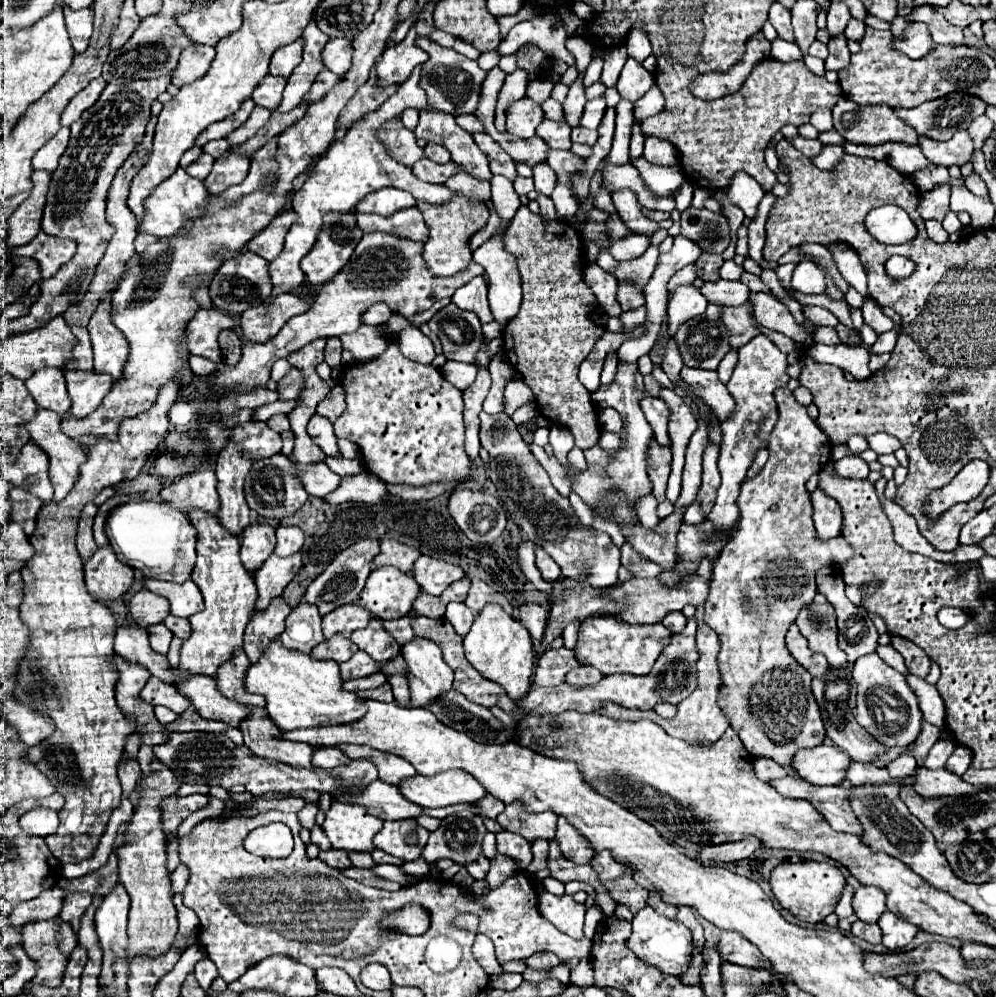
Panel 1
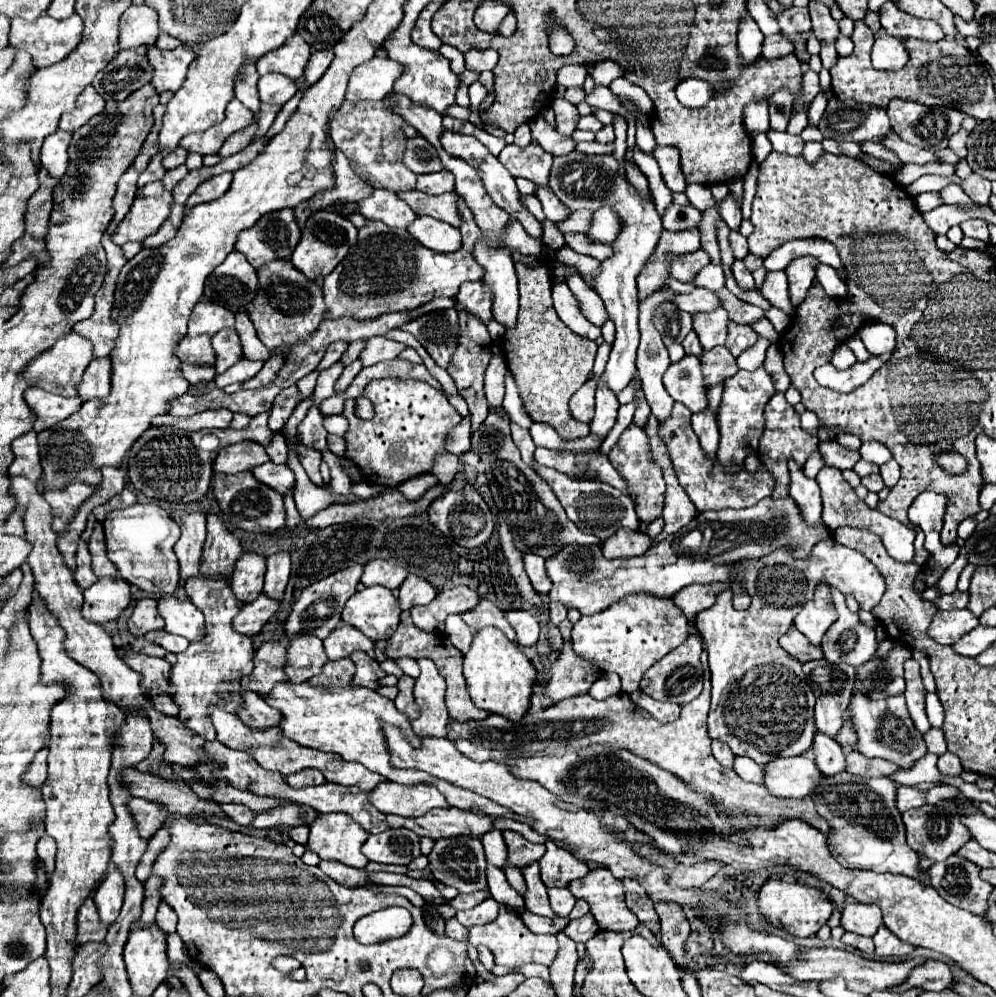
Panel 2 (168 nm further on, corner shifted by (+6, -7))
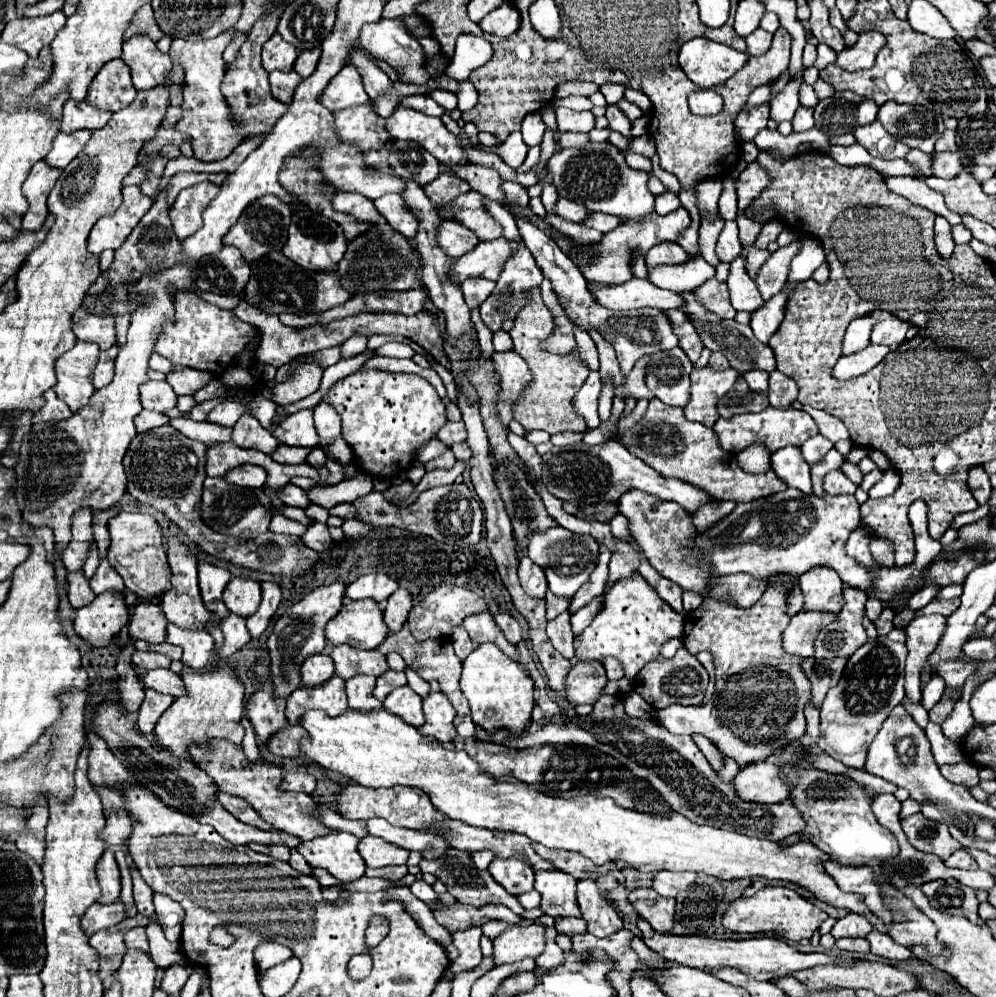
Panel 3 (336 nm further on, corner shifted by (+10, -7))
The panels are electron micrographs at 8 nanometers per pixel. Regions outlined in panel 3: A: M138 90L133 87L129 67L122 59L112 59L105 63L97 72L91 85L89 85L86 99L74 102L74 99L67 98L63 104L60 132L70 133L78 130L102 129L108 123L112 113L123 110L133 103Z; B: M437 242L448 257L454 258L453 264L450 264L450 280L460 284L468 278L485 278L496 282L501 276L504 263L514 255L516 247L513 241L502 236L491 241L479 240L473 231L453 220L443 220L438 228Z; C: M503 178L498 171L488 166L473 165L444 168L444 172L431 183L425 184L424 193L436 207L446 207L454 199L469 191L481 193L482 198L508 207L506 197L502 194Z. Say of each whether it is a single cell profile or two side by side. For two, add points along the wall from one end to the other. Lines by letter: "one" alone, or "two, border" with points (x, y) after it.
A: two, border (84, 101), (93, 107), (100, 110), (108, 110), (111, 113)
B: two, border (482, 241), (464, 254), (454, 258)
C: two, border (444, 172), (448, 171), (459, 176), (471, 189)

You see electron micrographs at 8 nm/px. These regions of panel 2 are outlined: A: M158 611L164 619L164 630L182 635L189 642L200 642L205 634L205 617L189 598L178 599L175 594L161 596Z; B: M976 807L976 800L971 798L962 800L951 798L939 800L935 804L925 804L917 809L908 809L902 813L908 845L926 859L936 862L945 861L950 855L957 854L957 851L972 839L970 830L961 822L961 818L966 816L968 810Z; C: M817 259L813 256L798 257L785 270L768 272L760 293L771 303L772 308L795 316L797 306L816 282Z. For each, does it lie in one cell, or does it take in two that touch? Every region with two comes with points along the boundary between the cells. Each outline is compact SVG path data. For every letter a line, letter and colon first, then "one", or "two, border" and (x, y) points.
A: one
B: one
C: two, border (784, 270), (787, 277), (788, 297), (796, 307)

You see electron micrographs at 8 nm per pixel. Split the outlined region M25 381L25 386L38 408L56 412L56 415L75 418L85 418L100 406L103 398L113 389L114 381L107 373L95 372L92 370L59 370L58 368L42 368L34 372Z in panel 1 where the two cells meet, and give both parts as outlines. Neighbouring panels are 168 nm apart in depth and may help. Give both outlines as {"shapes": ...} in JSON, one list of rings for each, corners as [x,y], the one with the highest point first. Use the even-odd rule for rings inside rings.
{"shapes":[[[[42,368],[24,381],[38,408],[56,412],[58,416],[68,416],[72,400],[67,391],[63,370]]],[[[66,370],[67,391],[72,400],[68,415],[75,418],[85,418],[100,406],[103,398],[113,389],[114,381],[107,373],[92,370]]]]}

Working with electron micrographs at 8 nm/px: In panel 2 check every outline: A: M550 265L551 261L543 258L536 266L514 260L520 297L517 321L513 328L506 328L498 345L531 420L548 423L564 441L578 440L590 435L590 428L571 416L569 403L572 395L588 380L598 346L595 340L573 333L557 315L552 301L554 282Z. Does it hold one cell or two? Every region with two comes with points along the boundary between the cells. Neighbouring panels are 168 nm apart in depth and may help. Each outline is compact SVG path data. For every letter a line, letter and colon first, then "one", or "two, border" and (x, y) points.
A: one

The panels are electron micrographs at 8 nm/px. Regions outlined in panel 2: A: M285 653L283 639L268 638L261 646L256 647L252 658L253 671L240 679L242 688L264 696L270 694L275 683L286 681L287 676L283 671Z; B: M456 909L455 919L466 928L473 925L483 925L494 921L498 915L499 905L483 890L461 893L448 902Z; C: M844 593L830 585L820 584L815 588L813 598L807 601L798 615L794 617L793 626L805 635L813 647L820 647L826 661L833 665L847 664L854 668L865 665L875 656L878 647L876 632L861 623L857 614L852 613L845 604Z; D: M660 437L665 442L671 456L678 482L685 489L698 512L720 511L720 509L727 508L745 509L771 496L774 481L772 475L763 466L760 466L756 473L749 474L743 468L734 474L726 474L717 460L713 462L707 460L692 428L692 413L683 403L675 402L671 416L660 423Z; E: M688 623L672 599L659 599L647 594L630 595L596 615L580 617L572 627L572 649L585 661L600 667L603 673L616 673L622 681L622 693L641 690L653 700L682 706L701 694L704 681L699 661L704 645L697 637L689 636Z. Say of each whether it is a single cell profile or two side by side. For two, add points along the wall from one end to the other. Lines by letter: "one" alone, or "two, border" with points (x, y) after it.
A: one
B: two, border (489, 896), (475, 906), (456, 910)
C: two, border (830, 588), (831, 602), (837, 616), (824, 633), (820, 647)
D: one
E: two, border (690, 636), (667, 652), (644, 673), (639, 682), (640, 689)

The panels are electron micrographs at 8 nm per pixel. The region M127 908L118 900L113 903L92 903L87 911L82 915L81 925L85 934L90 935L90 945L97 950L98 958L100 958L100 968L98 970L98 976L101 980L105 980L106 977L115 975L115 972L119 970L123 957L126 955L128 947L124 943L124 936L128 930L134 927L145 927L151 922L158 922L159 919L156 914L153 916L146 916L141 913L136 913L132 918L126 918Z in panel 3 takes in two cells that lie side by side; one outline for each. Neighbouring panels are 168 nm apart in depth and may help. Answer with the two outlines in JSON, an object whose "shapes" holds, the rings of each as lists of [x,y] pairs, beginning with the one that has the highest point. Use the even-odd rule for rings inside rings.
{"shapes":[[[[118,900],[113,903],[92,903],[82,915],[81,925],[85,934],[93,936],[97,931],[105,930],[125,920],[127,908]]],[[[138,912],[134,917],[125,918],[125,920],[117,923],[117,925],[97,931],[93,936],[90,936],[89,943],[94,950],[97,950],[98,958],[100,958],[98,976],[101,980],[115,975],[115,972],[119,970],[123,957],[128,950],[128,947],[124,943],[126,932],[134,927],[147,928],[151,922],[159,923],[156,914],[146,916]]]]}

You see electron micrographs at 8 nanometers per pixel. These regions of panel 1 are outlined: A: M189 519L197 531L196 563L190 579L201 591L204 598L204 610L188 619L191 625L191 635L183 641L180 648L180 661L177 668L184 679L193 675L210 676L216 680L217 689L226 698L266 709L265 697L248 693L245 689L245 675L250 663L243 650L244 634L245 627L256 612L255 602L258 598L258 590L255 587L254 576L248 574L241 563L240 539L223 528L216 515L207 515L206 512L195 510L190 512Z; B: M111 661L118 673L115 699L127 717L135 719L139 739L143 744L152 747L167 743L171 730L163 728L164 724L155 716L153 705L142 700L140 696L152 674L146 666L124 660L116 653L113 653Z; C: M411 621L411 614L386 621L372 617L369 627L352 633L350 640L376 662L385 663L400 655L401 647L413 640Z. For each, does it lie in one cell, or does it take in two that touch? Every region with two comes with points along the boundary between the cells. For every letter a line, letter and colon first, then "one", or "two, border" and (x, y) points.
A: two, border (242, 649), (238, 648), (217, 669), (214, 678)
B: one
C: two, border (383, 621), (381, 625), (400, 647)

